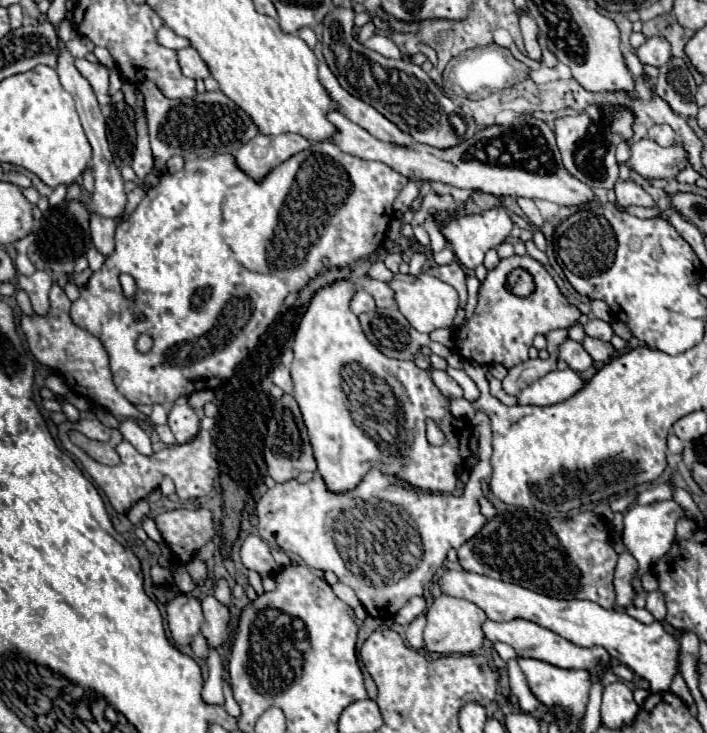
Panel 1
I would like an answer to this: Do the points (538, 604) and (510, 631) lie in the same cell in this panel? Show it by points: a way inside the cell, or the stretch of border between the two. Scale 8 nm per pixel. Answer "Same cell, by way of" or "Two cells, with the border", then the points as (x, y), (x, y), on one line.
Two cells, with the border (488, 619), (493, 620), (493, 622), (508, 622), (517, 618), (530, 620), (576, 644)

